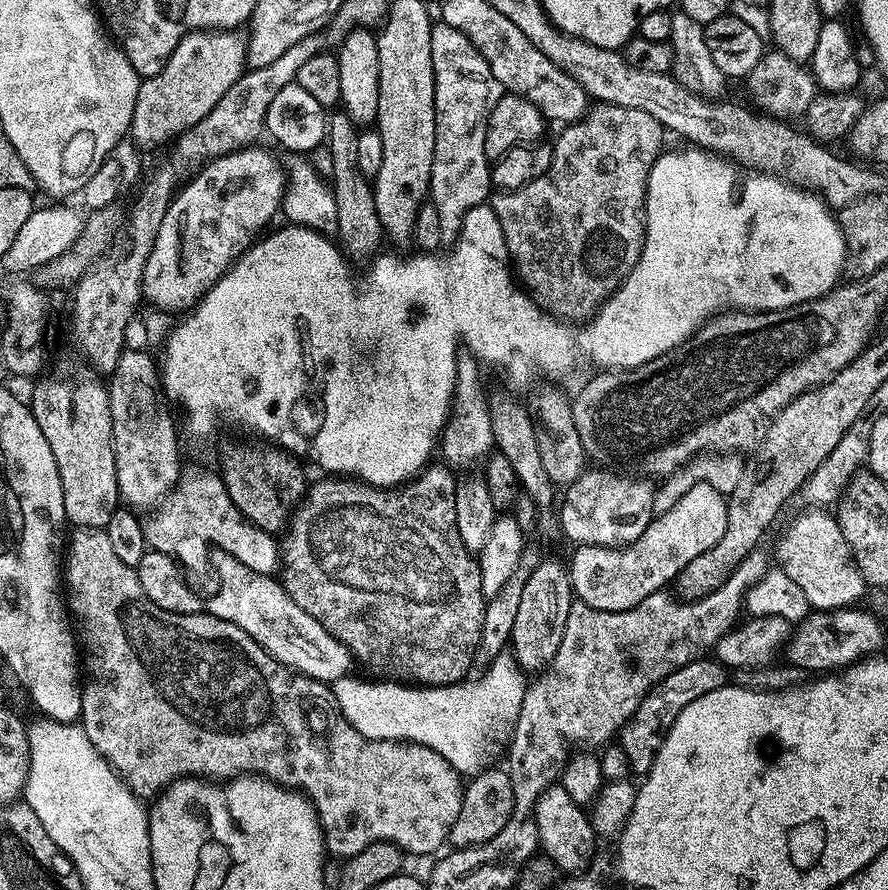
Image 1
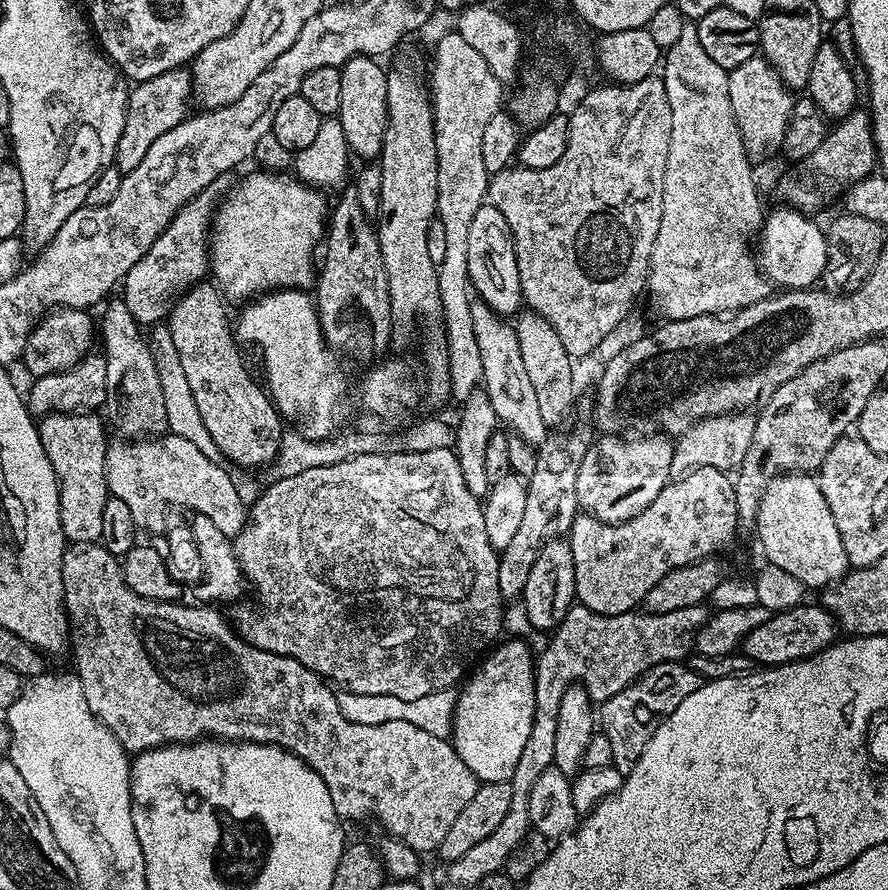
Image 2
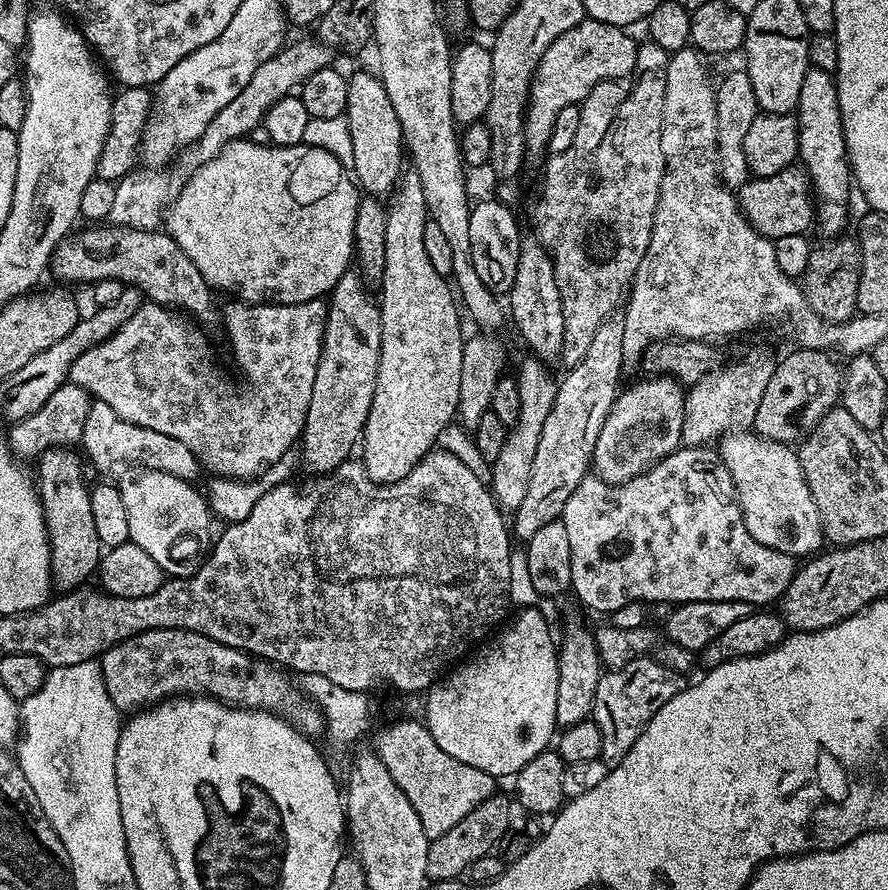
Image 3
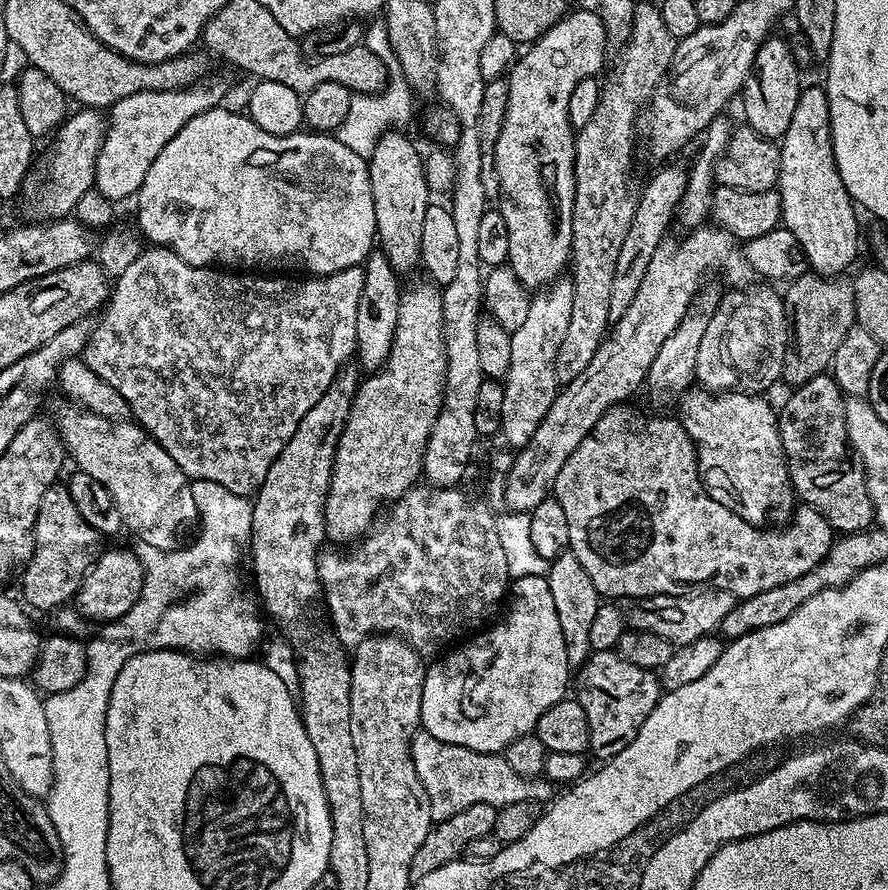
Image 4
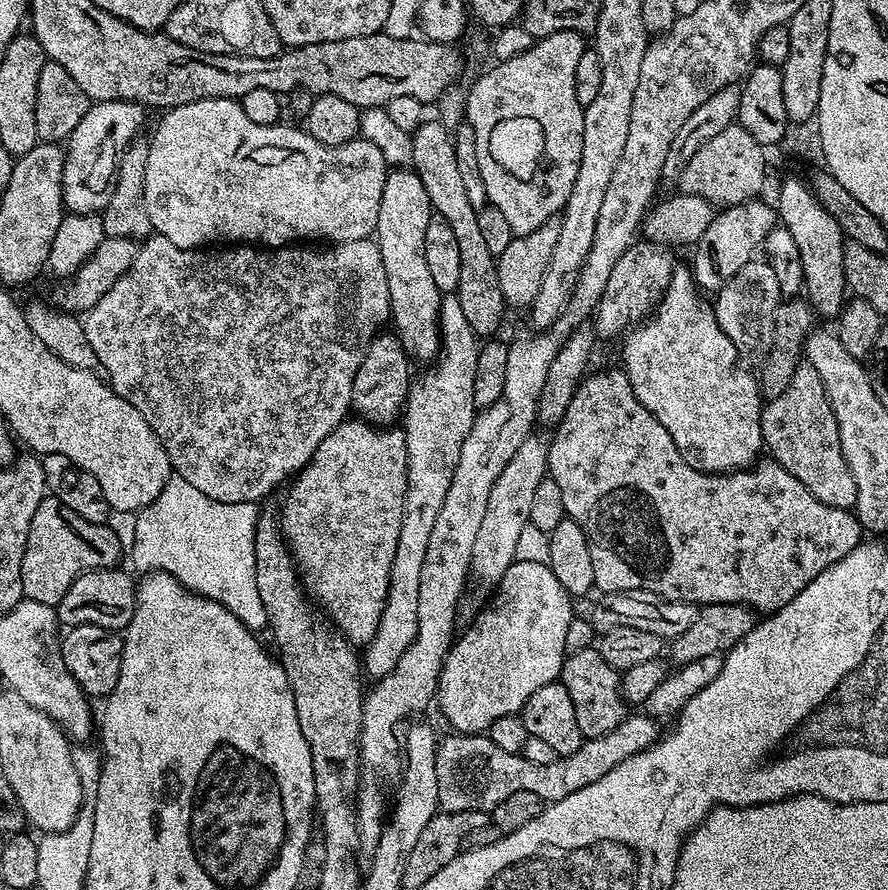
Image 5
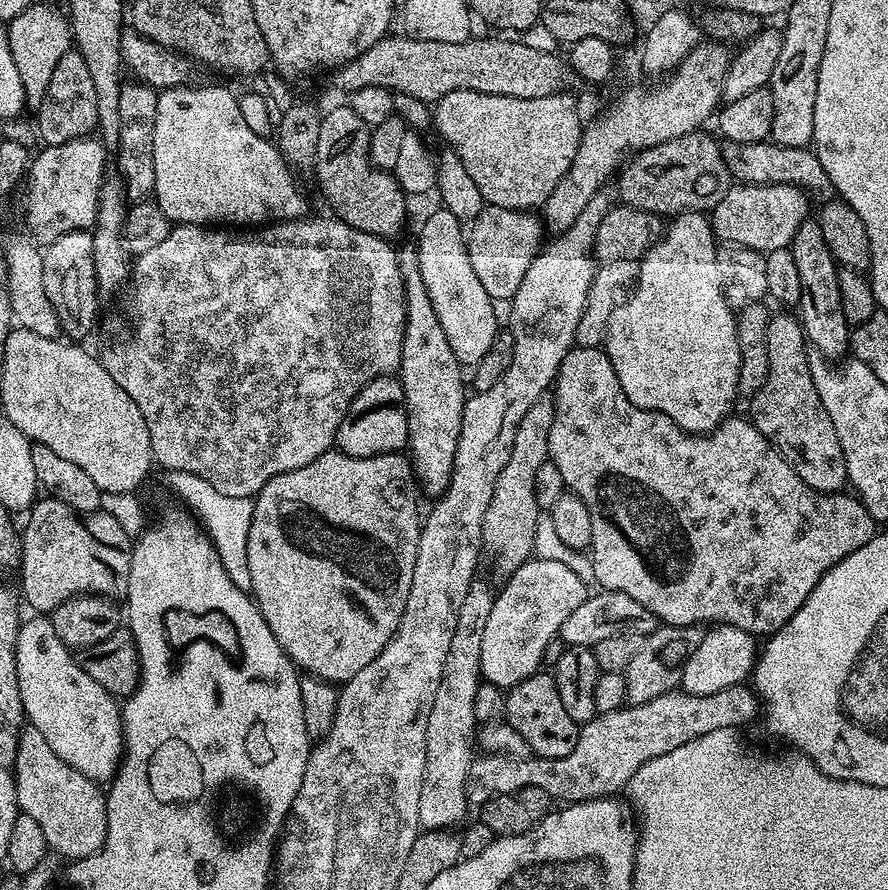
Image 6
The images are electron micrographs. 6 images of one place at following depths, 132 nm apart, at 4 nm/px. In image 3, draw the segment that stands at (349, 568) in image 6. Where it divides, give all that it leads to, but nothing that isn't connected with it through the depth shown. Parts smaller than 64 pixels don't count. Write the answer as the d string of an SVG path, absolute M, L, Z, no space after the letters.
M414 170L405 171L401 175L400 183L391 193L387 210L386 270L378 288L382 354L374 386L374 402L370 402L370 414L364 423L362 437L364 472L374 484L393 484L406 478L406 474L414 470L420 459L437 447L436 439L456 416L458 390L462 383L462 350L466 339L465 333L460 333L462 312L458 307L457 297L449 281L434 270L429 255L426 254L425 227L429 215L422 182Z

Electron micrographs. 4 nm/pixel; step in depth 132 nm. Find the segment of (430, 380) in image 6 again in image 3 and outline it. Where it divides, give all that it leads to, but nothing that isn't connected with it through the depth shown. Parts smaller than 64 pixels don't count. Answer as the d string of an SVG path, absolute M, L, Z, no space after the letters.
M351 73L346 115L350 126L350 142L354 145L354 166L351 169L354 179L365 193L387 197L400 183L404 160L406 164L406 149L398 114L394 114L390 94L386 94L379 75Z

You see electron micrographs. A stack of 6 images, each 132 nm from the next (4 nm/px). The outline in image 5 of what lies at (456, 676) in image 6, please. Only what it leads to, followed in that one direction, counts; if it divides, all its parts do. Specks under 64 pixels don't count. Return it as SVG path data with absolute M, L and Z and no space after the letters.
M533 434L524 439L522 446L514 450L514 458L506 462L506 470L498 474L498 482L494 482L494 490L490 490L490 499L486 502L486 514L482 518L482 526L478 526L478 538L474 538L474 550L472 551L472 570L471 575L482 587L487 590L495 589L499 584L502 574L510 570L512 563L517 560L516 551L518 550L518 537L528 524L530 518L530 505L534 499L538 482L542 482L548 476L548 447L549 441Z

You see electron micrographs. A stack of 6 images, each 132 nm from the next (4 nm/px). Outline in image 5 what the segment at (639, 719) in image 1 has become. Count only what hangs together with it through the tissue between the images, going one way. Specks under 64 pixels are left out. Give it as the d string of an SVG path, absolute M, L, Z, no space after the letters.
M595 647L565 655L560 665L559 683L566 686L570 702L574 702L574 714L578 718L578 730L582 730L585 740L593 740L602 734L610 734L622 723L626 715L626 705L620 695L621 673L611 668Z

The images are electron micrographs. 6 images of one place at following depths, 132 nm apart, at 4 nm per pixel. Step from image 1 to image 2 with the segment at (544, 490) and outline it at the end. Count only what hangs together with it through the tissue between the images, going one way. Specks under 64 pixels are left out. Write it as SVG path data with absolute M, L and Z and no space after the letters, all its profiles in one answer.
M479 298L473 299L470 315L474 318L474 338L478 338L478 351L482 353L482 390L487 394L490 406L494 406L497 421L509 433L521 436L527 444L539 446L549 436L550 430L546 422L542 422L538 397L534 395L534 385L522 363L522 350L518 350L515 327Z

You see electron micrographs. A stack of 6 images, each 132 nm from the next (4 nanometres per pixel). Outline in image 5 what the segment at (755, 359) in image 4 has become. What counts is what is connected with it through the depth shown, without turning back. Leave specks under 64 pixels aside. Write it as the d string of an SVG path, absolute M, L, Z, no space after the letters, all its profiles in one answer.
M753 258L746 262L729 280L720 287L714 296L714 307L718 326L734 342L737 353L741 357L763 357L772 345L774 334L774 310L782 302L778 278L774 278L774 270L770 270L767 259Z

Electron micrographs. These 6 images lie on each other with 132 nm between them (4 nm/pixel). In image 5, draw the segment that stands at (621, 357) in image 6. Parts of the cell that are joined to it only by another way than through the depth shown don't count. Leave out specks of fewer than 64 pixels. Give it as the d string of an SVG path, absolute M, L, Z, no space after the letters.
M673 267L672 280L659 297L658 307L624 344L622 370L630 378L634 398L638 398L638 402L642 402L642 406L646 406L646 410L666 426L666 434L674 438L674 446L678 446L687 464L700 472L739 472L757 463L759 452L764 448L760 385L753 373L751 376L746 369L736 365L738 353L734 342L730 342L722 326L718 326L715 307L704 299L705 293L692 275L691 267Z

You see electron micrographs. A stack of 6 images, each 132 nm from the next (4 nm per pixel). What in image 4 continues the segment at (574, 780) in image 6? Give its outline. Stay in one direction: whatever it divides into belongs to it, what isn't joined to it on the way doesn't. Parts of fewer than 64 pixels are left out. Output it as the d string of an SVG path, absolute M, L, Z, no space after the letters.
M423 730L412 737L412 761L428 795L433 821L454 818L454 814L466 810L466 806L489 804L501 808L510 802L548 802L554 796L553 785L547 779L518 774L518 770L514 770L503 755L454 746Z

